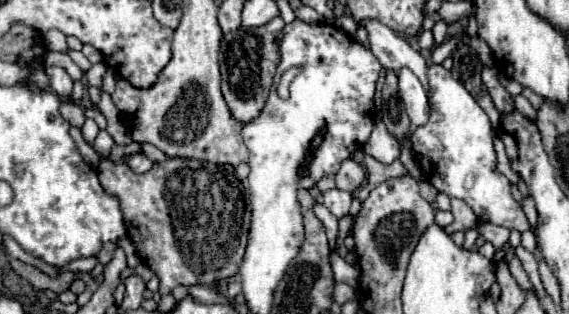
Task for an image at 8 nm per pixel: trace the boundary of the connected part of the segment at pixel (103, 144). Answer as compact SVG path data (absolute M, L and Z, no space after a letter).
M100 131L98 137L96 137L96 143L94 143L94 149L100 157L108 157L110 155L110 149L114 147L114 141L112 137L106 133L106 131Z

